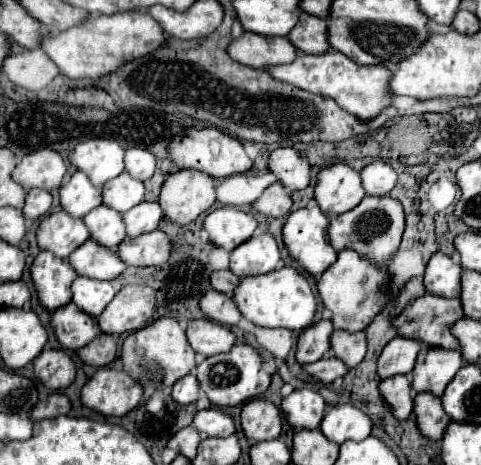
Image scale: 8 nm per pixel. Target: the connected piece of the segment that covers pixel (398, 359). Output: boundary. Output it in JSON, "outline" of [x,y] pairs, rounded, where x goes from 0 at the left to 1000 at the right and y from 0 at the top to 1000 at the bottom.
{"outline":[[[819,725],[790,759],[786,768],[786,811],[807,815],[819,806],[844,806],[861,789],[861,772],[869,755],[877,751],[877,738],[840,729],[840,725]]]}

